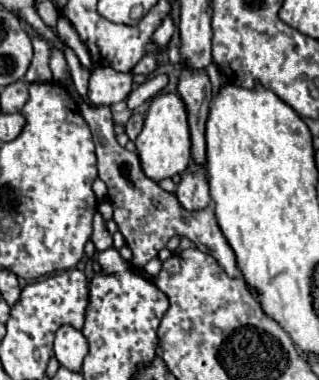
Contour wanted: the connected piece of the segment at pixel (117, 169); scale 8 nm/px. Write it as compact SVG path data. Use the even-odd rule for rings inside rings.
M81 98L79 108L81 108L81 114L83 114L85 122L91 128L93 142L97 146L97 170L99 170L99 178L109 188L107 196L109 196L109 202L113 204L113 210L115 210L113 220L115 220L119 232L125 236L125 240L127 240L127 244L133 252L131 264L135 268L143 268L151 258L157 258L159 250L165 248L167 242L175 234L179 234L179 236L191 238L197 244L199 250L211 254L231 278L243 278L243 274L237 266L235 252L229 246L227 238L223 236L223 232L217 224L213 204L209 204L207 208L203 208L195 214L183 210L173 194L165 192L163 188L159 188L159 184L151 182L143 174L137 154L125 150L123 146L119 146L119 142L115 138L115 130L113 130L111 110L107 106L91 106Z

